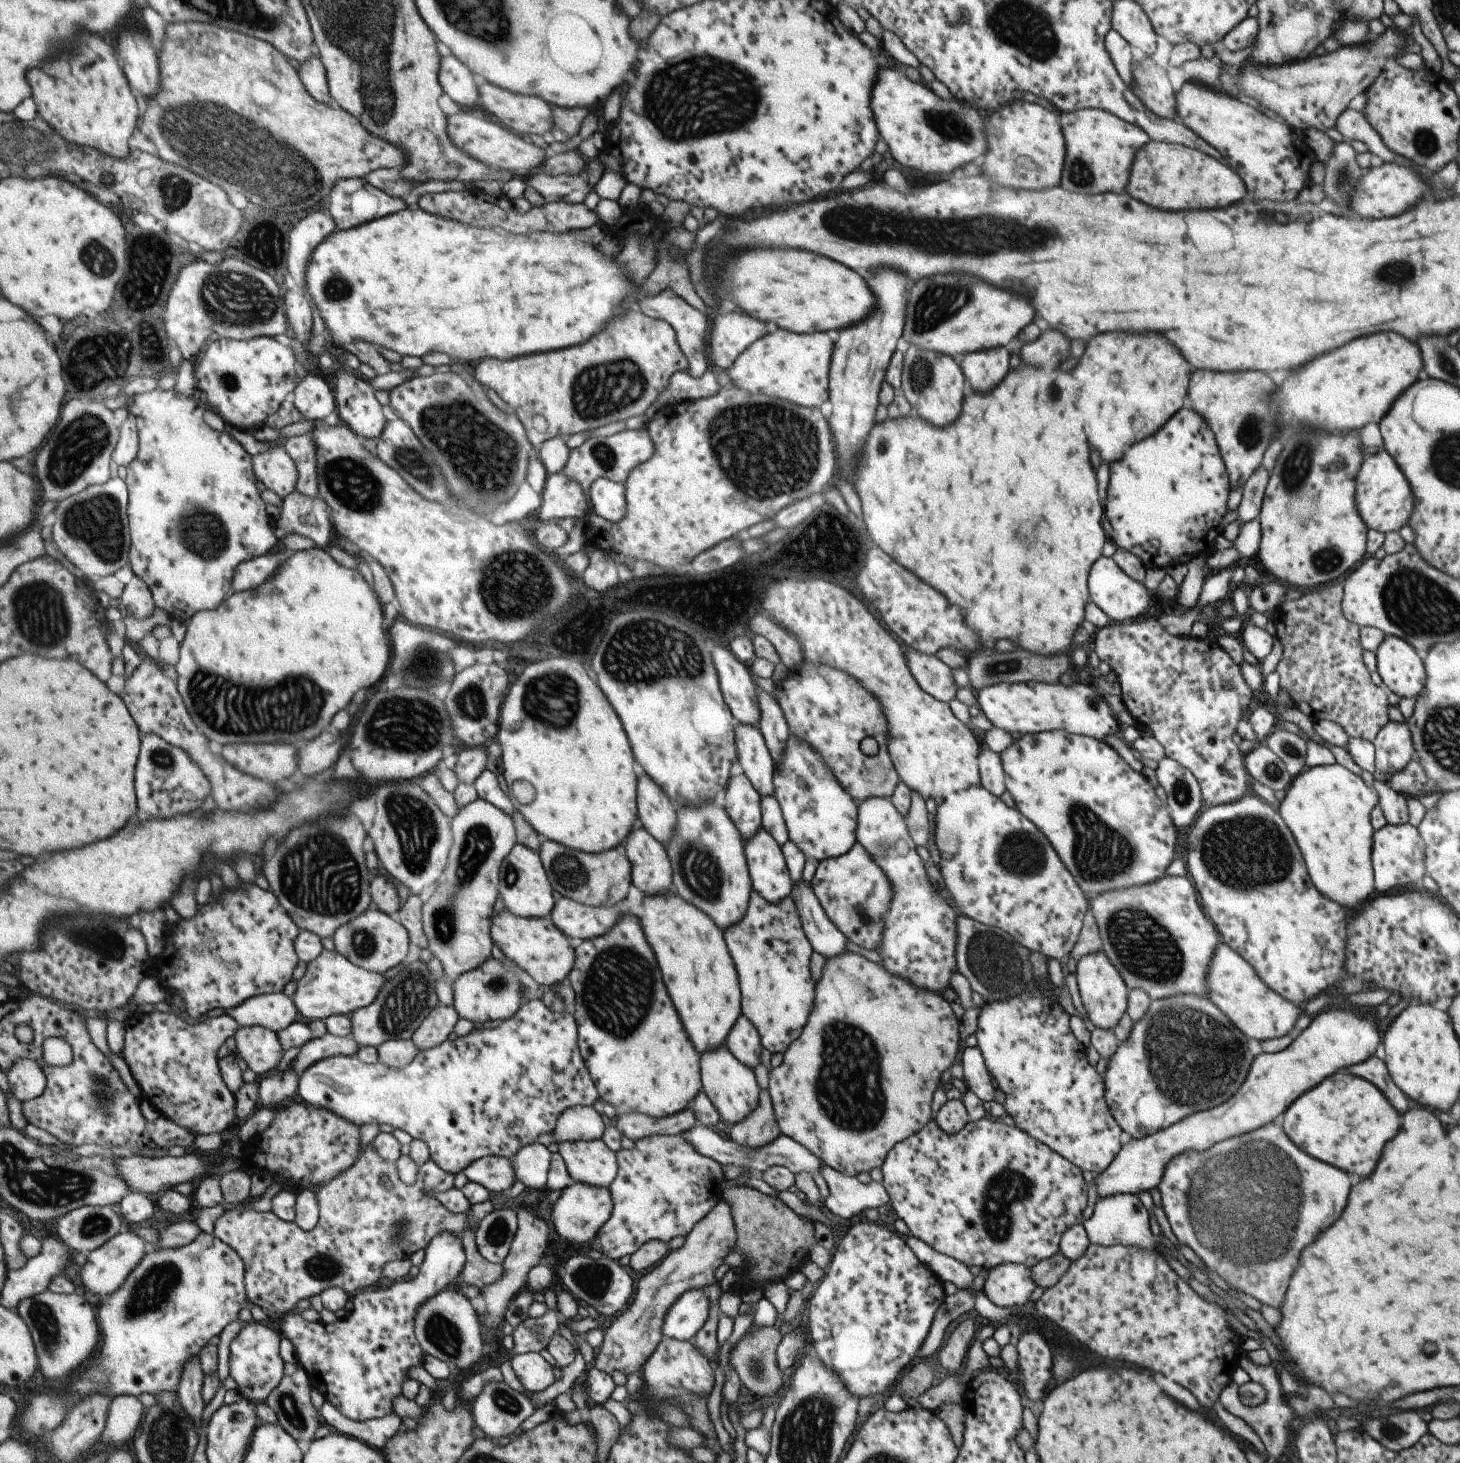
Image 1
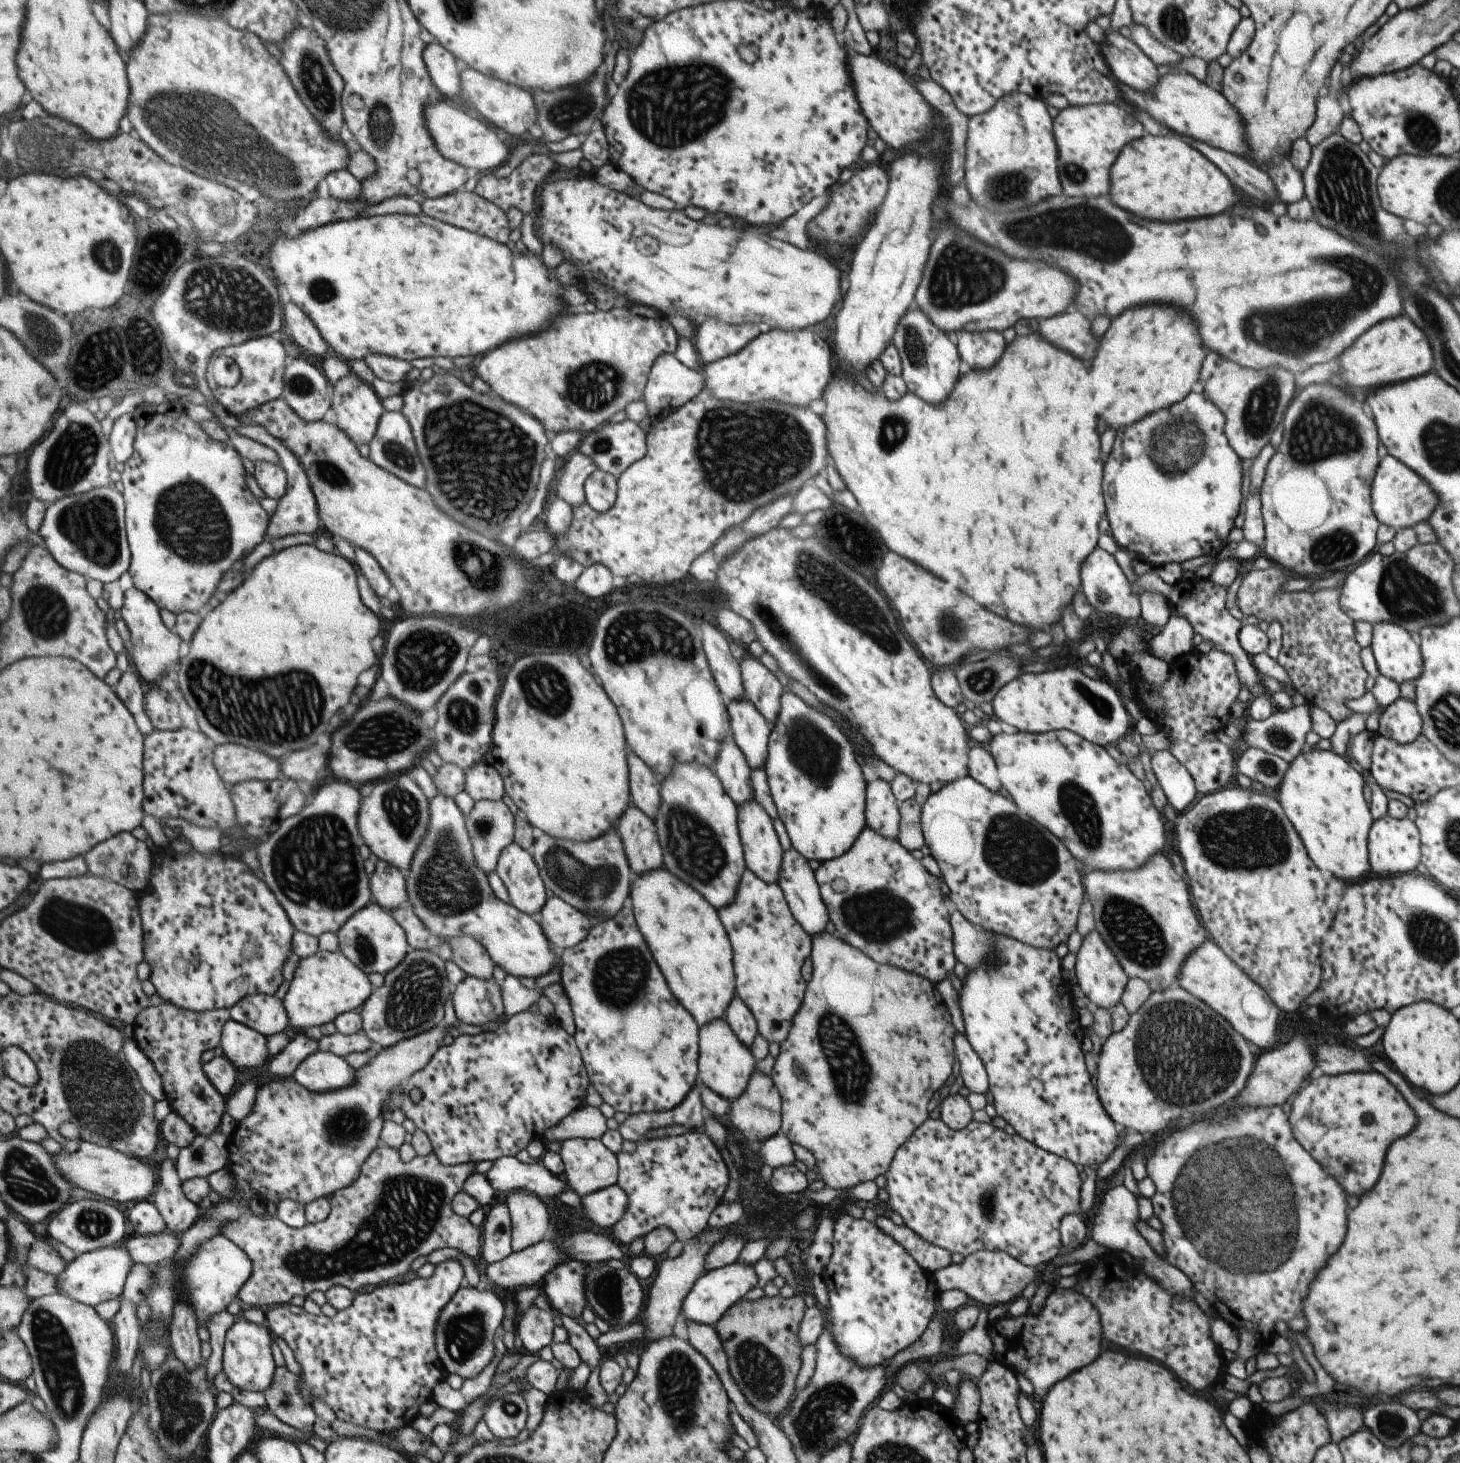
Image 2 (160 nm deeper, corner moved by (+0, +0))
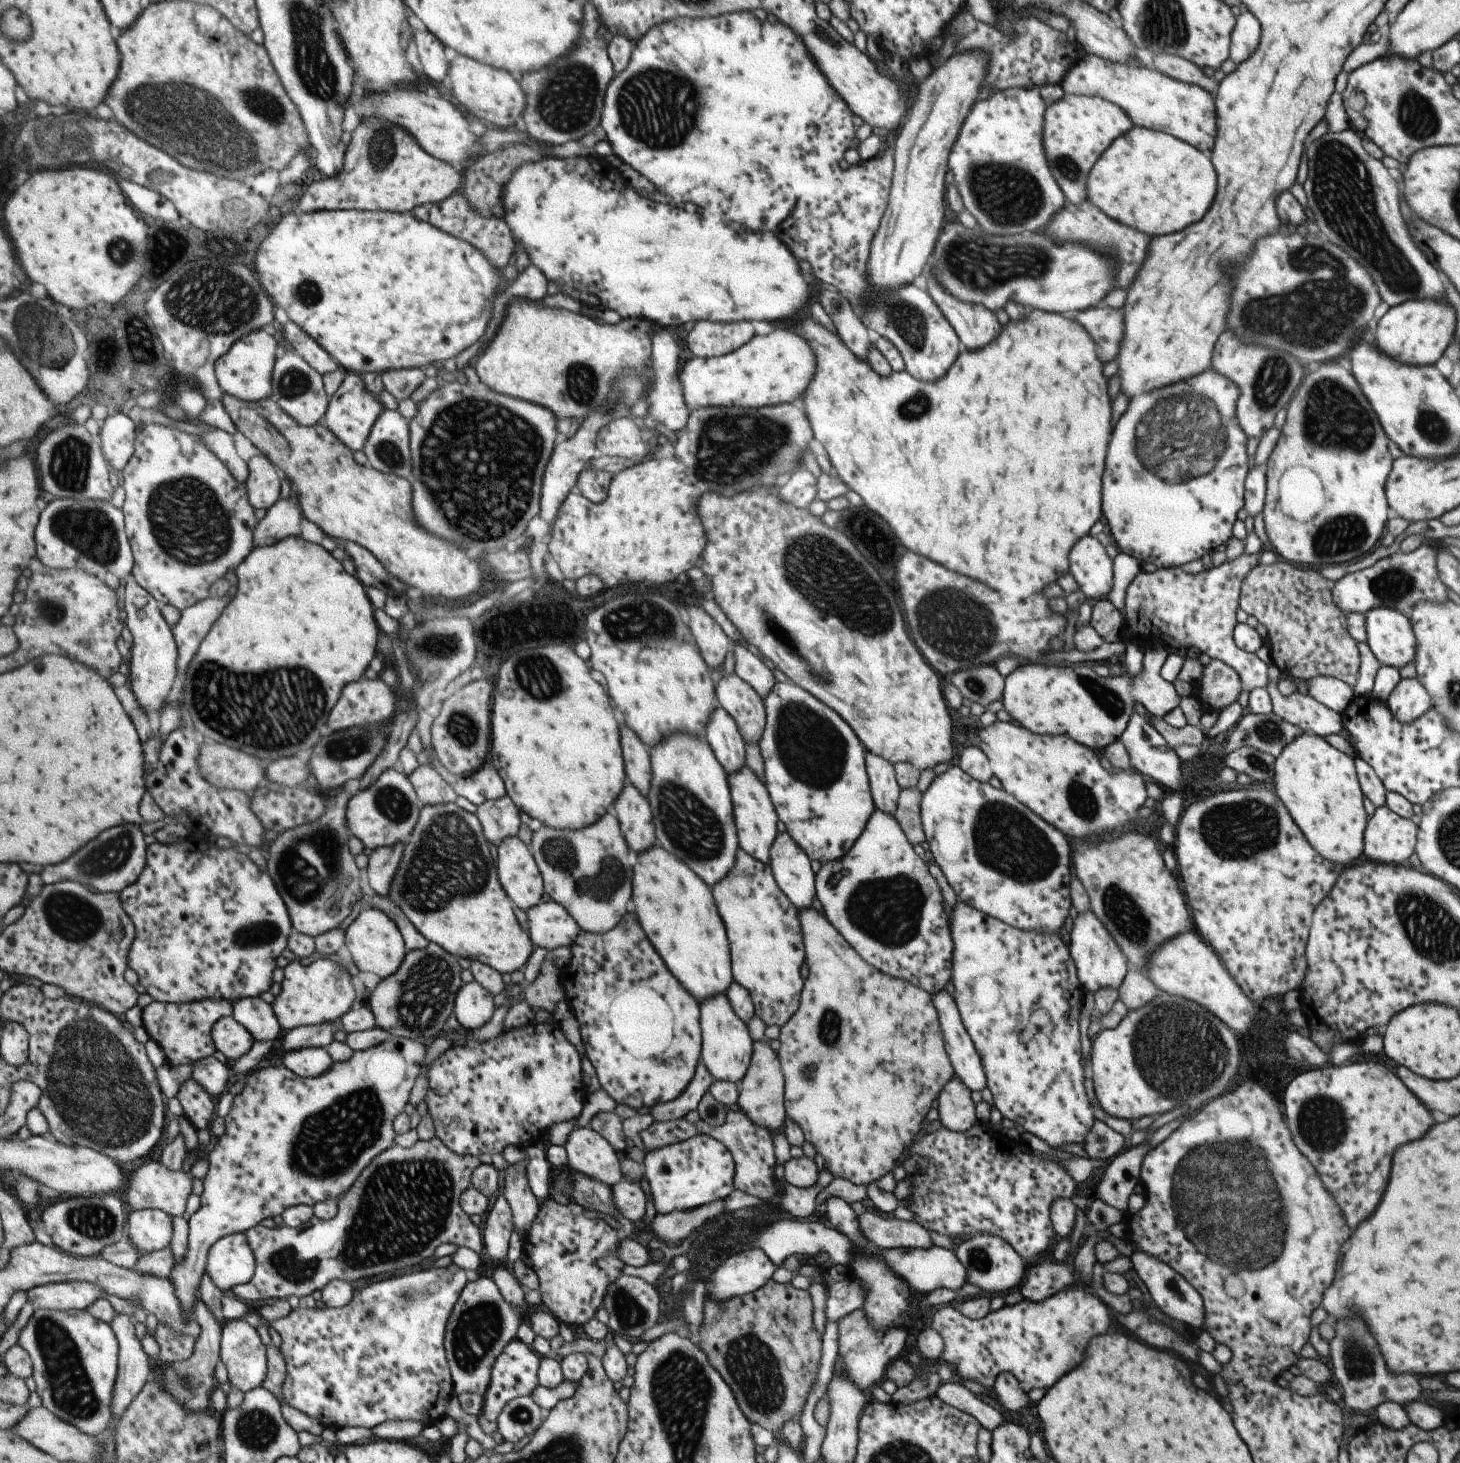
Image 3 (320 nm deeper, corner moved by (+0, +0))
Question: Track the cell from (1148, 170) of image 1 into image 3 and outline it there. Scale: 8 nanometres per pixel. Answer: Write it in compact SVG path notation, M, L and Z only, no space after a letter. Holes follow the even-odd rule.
M1133 125L1096 158L1086 180L1086 200L1123 226L1161 236L1197 222L1213 200L1215 182L1203 152L1166 132Z

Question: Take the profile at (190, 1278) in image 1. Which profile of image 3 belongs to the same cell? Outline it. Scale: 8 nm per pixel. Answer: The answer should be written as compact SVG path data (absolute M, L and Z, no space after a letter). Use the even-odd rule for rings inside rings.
M237 1233L220 1238L210 1248L206 1272L225 1294L230 1294L237 1285L253 1280L256 1265L247 1233Z

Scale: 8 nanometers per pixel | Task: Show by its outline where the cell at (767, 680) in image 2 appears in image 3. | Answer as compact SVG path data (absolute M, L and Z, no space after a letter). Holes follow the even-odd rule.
M743 642L731 647L734 658L734 674L742 678L755 692L763 698L775 684L773 674L765 666L758 653L747 650Z

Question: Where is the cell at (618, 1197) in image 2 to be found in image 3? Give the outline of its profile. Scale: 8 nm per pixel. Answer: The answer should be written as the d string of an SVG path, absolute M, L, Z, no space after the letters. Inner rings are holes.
M625 1177L614 1186L615 1200L621 1216L633 1223L643 1220L643 1216L647 1214L645 1189L645 1184L641 1180L630 1181Z

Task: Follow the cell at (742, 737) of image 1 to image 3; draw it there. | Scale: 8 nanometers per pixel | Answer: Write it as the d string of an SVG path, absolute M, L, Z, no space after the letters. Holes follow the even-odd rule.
M734 673L719 676L714 683L714 696L721 708L735 721L744 742L758 742L766 714L762 698Z

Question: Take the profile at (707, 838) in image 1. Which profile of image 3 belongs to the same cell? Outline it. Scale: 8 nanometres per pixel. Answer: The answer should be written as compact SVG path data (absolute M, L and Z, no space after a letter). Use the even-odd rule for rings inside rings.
M671 733L666 740L660 740L651 747L650 759L653 778L646 797L653 811L657 844L667 852L675 854L681 862L687 862L687 866L691 866L691 870L695 870L695 874L699 874L699 878L703 878L703 882L711 886L726 876L727 871L734 865L738 849L727 774L705 740L691 733Z

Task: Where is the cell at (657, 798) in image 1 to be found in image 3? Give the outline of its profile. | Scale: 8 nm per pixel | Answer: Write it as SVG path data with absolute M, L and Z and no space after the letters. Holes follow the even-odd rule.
M623 726L623 752L626 762L627 782L636 786L644 795L649 793L650 754L647 754L647 743L643 742L629 726Z

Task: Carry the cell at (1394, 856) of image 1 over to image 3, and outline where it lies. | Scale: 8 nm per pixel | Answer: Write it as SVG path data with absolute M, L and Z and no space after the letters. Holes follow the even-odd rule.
M1383 804L1375 807L1373 814L1368 817L1362 841L1362 853L1370 861L1388 865L1407 864L1407 858L1414 852L1416 825L1410 820L1398 817Z

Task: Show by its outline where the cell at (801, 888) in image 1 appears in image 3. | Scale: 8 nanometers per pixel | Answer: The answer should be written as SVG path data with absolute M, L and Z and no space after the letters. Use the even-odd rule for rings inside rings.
M785 831L777 833L770 846L768 865L781 892L796 909L811 907L815 896L810 858Z

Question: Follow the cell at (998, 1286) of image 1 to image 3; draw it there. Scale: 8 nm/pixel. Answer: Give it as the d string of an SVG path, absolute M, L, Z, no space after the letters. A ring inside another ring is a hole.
M980 1233L959 1242L955 1254L966 1268L966 1282L975 1284L985 1292L1007 1294L1010 1288L1021 1282L1025 1274L1025 1261L1002 1238L987 1233Z

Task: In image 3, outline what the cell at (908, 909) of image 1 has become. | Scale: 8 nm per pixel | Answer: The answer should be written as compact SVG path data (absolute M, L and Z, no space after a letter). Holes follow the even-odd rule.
M869 751L864 754L864 763L874 808L892 815L900 791L893 765Z

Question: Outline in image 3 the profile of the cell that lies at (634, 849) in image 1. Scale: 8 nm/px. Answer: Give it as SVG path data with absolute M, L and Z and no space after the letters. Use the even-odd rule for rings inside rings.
M627 782L621 796L614 802L614 809L632 850L646 852L651 845L657 844L649 799L636 786Z

